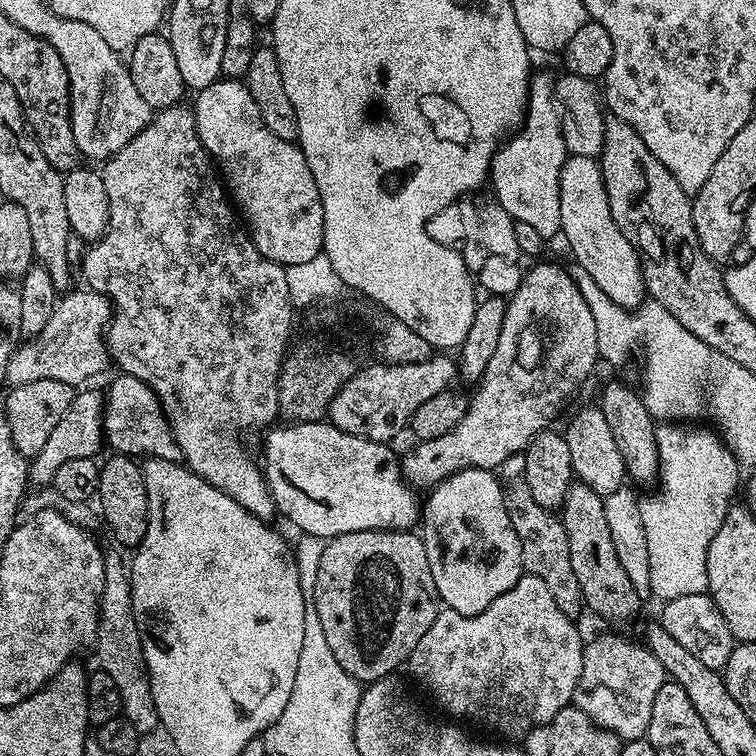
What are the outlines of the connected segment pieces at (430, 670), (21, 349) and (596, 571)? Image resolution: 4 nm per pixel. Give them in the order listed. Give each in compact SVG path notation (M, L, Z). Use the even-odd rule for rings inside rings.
M527 574L521 576L520 581L514 586L510 586L510 590L506 590L506 594L502 594L498 598L494 598L494 602L490 602L490 606L486 606L486 610L482 610L473 616L463 616L454 610L444 608L434 618L434 622L430 622L430 630L426 630L426 634L422 634L418 646L414 646L414 650L408 656L406 665L407 671L412 671L412 676L432 695L432 700L444 712L449 712L451 719L456 722L465 722L469 720L472 724L477 724L480 728L489 728L492 732L497 732L500 736L516 736L523 738L525 734L532 728L543 728L551 725L552 719L572 704L572 695L578 686L578 678L582 674L582 654L584 653L585 641L580 640L580 632L576 629L577 621L573 617L562 614L562 610L558 610L554 598L550 598L550 589L542 583L542 578L534 578Z
M65 291L57 299L54 314L50 314L50 322L42 326L37 336L21 343L13 352L6 366L6 381L12 388L26 386L39 380L53 380L80 386L83 380L98 375L107 364L110 364L106 329L108 321L112 318L112 305L105 296L97 292L72 291Z
M573 482L564 499L562 519L566 526L566 538L570 542L570 563L574 574L578 577L578 586L582 586L582 598L587 611L597 612L604 620L630 619L639 610L642 598L638 590L634 590L626 570L622 570L622 562L618 562L618 550L614 550L614 538L610 538L610 526L606 523L604 497L590 490L590 486Z

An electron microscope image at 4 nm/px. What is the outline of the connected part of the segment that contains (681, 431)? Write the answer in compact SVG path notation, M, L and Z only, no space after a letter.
M664 422L657 427L656 441L660 455L657 492L653 496L645 495L640 502L642 530L646 530L646 551L650 553L650 593L660 602L682 598L685 594L707 593L706 550L714 534L718 534L724 525L733 499L731 496L742 473L740 463L715 431L712 433L694 427L698 426L685 426L680 422Z

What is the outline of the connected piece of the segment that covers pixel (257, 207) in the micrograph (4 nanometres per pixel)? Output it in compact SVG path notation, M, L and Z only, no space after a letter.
M216 79L210 86L199 89L195 96L198 136L208 155L218 165L235 207L242 216L244 211L243 219L254 246L266 258L270 258L270 262L282 264L285 268L301 265L302 262L321 256L324 250L322 202L318 194L318 182L314 182L314 174L310 174L310 166L306 166L306 158L299 143L278 138L278 134L274 134L274 130L270 130L270 126L262 122L262 114L258 114L258 106L254 103L247 83L239 79Z

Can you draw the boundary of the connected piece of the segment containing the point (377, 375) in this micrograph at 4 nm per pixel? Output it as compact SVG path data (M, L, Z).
M436 354L427 360L417 364L390 364L379 362L372 364L369 368L361 367L346 383L340 387L338 394L328 406L327 423L332 424L338 430L342 430L351 436L366 438L370 442L388 444L399 434L400 431L407 429L414 418L414 410L418 406L423 406L434 394L442 394L453 387L452 379L455 381L458 376L458 364L452 360L448 354Z

